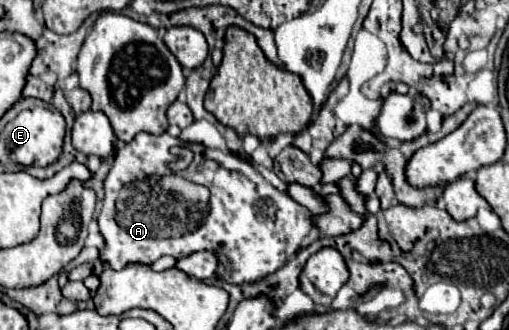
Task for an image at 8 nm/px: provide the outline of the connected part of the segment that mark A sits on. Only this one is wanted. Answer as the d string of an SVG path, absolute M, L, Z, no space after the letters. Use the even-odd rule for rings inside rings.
M167 131L161 135L151 135L151 133L139 133L133 141L123 143L117 153L115 153L115 163L111 167L111 171L105 177L105 195L103 195L103 209L97 217L101 235L105 239L105 247L101 251L101 261L119 271L125 269L131 263L141 263L141 265L151 265L153 261L157 261L163 255L171 255L175 259L183 259L195 251L211 251L217 257L217 275L231 283L229 271L247 271L253 281L267 277L271 273L275 273L279 267L283 267L289 257L293 257L299 251L299 245L303 241L303 237L311 231L311 213L299 205L293 203L293 199L275 189L271 183L263 181L257 183L249 177L245 177L239 171L231 171L225 169L219 161L211 159L205 155L207 149L203 145L189 145L185 141L181 141L179 137L171 137ZM175 145L187 145L191 149L199 149L201 151L201 161L193 161L187 169L181 171L181 175L193 183L199 183L203 187L209 187L209 215L197 223L197 225L189 225L187 227L171 227L171 223L159 223L159 205L151 205L151 201L155 201L155 193L151 191L151 175L171 175L173 171L167 167L167 161L179 161L181 157L171 153L171 147Z

